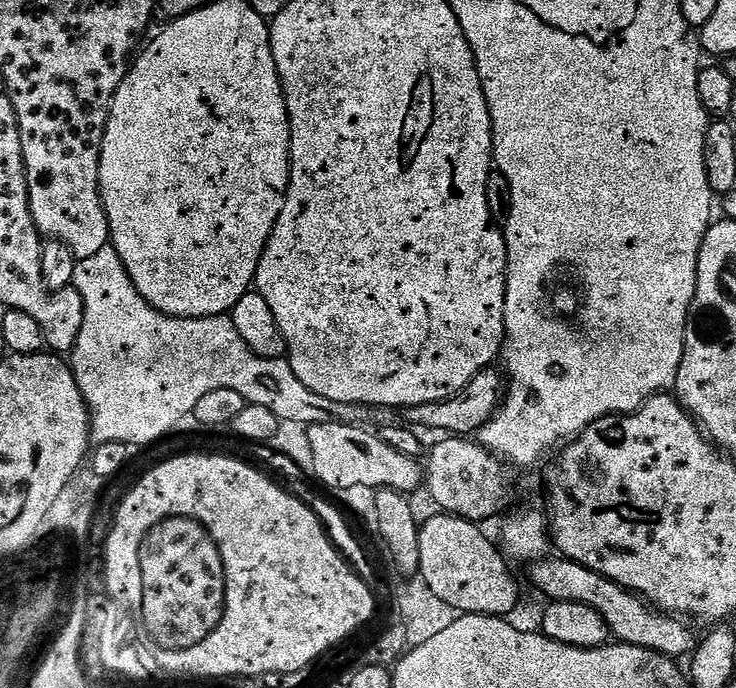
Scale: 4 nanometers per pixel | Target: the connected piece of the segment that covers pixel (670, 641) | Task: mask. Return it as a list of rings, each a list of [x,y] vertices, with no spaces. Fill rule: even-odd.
[[[545,558],[531,561],[528,576],[532,584],[551,602],[582,602],[590,610],[598,610],[606,622],[609,633],[619,643],[633,644],[660,652],[673,658],[687,657],[698,643],[698,636],[692,633],[693,625],[667,612],[661,612],[645,602],[635,592],[627,592],[600,572],[590,570],[573,560]]]

